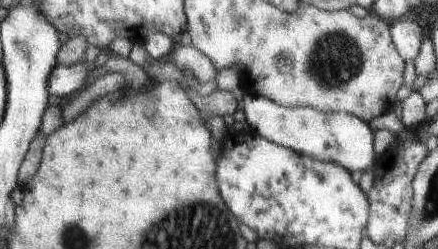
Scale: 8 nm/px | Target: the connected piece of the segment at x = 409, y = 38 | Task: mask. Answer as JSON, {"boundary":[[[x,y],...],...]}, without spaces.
{"boundary":[[[413,16],[398,19],[396,23],[389,25],[391,42],[396,48],[400,59],[405,62],[410,61],[413,64],[413,59],[418,55],[420,42],[422,41],[422,29],[416,24]]]}

